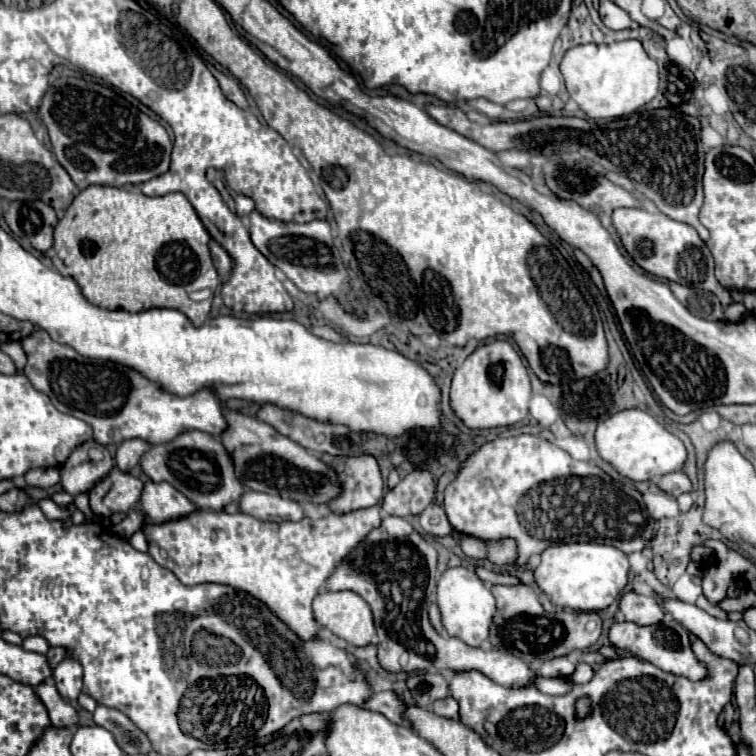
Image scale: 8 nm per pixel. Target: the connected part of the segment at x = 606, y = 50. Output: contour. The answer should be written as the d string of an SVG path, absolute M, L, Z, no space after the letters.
M639 40L613 44L581 44L569 48L561 60L561 74L569 96L589 118L619 118L636 112L657 94L659 64L647 56Z

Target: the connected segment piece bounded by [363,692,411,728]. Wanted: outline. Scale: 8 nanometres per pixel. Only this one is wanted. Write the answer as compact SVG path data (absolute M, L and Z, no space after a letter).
M377 692L363 706L367 710L373 710L373 712L379 712L379 714L387 716L395 724L401 724L401 726L411 728L411 722L403 716L405 710L407 710L405 708L405 702L395 692Z

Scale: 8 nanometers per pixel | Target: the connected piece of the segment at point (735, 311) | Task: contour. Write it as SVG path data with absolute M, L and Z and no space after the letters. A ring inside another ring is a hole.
M731 304L725 310L725 320L729 320L729 322L741 322L745 312L747 312L747 308L743 304Z

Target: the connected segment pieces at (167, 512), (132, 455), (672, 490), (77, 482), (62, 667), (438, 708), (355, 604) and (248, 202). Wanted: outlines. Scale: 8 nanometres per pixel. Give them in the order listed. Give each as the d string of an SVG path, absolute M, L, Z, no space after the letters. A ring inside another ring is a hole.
M151 480L145 482L143 496L141 496L141 508L153 524L165 524L171 520L179 520L199 510L189 498L185 498L169 482L155 484Z
M125 440L119 448L117 448L117 456L115 456L115 464L121 472L129 472L133 466L139 464L139 458L149 450L149 444L145 444L143 440Z
M669 472L669 474L665 474L665 476L661 476L661 478L657 478L657 482L655 482L663 492L667 492L667 494L671 494L671 496L679 496L679 494L683 494L683 492L691 492L691 482L689 482L689 478L685 476L685 472Z
M89 440L61 466L63 490L71 496L87 494L113 470L113 458L105 446Z
M63 660L53 670L55 688L67 702L75 702L77 696L81 694L81 678L83 678L83 668L75 660Z
M447 696L447 698L443 698L443 700L433 702L433 712L435 712L437 716L457 720L457 718L459 718L459 704L457 704L451 696Z
M319 592L313 614L321 626L353 646L367 646L375 636L371 608L355 592Z
M237 196L235 198L235 210L237 210L239 216L247 216L253 208L255 208L255 204L249 196Z

